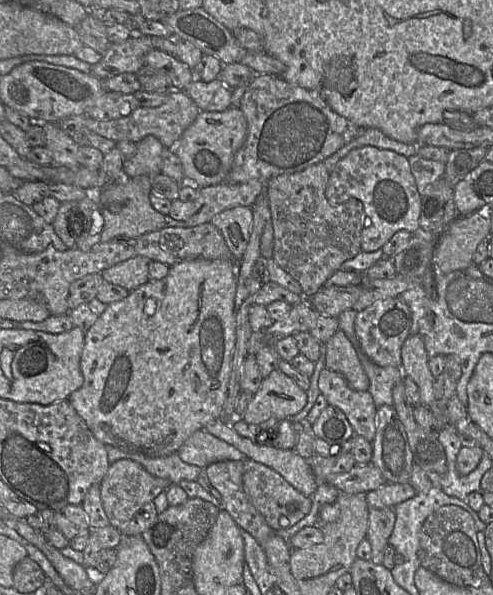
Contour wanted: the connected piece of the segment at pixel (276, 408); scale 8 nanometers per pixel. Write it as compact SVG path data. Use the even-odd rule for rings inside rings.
M277 368L263 379L245 413L237 418L251 424L269 419L290 419L305 407L307 401L307 391Z

